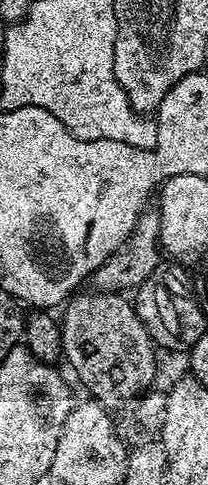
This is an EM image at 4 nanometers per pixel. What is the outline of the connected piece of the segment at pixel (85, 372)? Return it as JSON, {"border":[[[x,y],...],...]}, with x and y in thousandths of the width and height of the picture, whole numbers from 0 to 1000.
{"border":[[[423,598],[404,610],[361,606],[317,621],[298,637],[293,674],[303,678],[303,732],[317,748],[341,748],[361,775],[423,800],[433,814],[500,841],[558,845],[587,833],[668,816],[745,784],[750,711],[707,687],[707,674],[649,645],[649,629],[606,608]]]}

